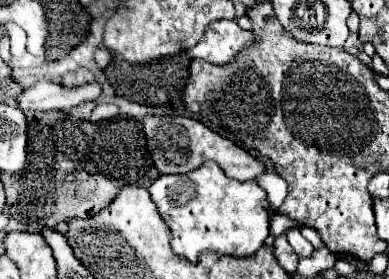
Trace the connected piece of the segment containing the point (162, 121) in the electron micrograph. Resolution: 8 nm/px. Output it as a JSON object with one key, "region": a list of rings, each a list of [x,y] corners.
{"region":[[[145,116],[143,132],[147,140],[147,150],[153,158],[155,168],[161,174],[187,174],[201,166],[205,160],[215,160],[221,170],[235,180],[255,180],[261,172],[265,172],[263,164],[253,158],[243,148],[235,146],[231,140],[215,134],[201,122],[185,116]]]}

